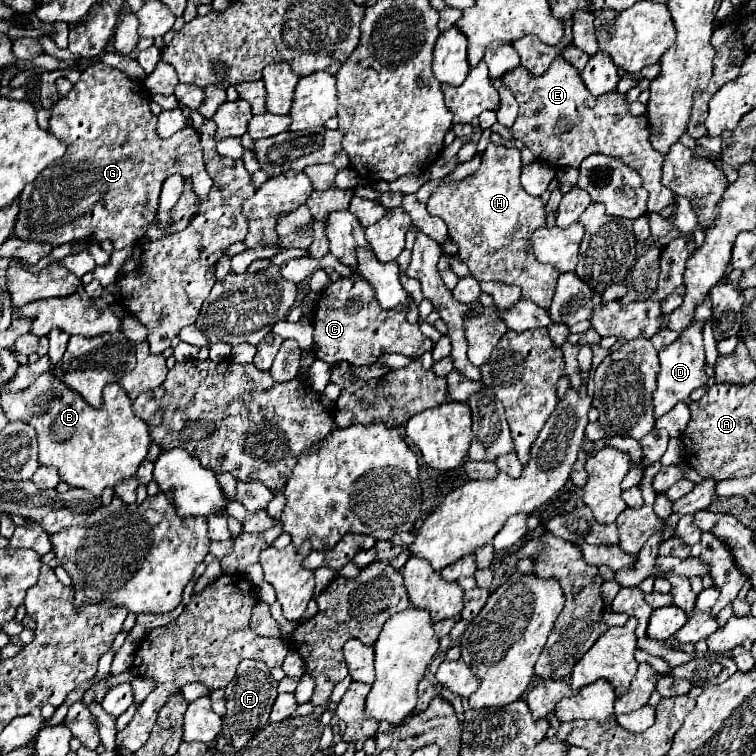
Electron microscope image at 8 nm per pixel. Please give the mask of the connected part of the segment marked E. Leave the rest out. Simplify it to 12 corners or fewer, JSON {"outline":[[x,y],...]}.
{"outline":[[562,56],[542,76],[504,74],[510,132],[538,160],[590,154],[642,176],[648,212],[678,208],[664,158],[624,94],[588,94]]}

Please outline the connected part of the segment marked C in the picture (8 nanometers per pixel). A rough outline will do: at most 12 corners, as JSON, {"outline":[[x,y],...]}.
{"outline":[[360,274],[320,294],[316,358],[374,364],[434,346]]}

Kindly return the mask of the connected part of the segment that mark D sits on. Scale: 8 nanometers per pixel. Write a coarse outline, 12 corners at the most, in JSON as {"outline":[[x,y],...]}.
{"outline":[[704,322],[662,348],[654,412],[704,386]]}

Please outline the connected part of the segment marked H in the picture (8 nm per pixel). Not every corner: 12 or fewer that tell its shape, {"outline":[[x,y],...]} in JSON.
{"outline":[[488,144],[478,172],[426,208],[476,280],[548,310],[558,270],[532,234],[544,206],[520,150]]}

